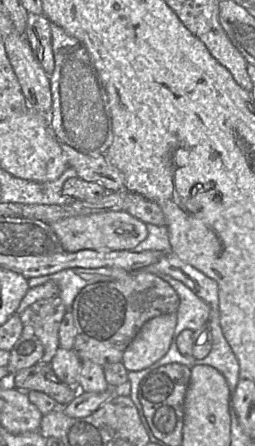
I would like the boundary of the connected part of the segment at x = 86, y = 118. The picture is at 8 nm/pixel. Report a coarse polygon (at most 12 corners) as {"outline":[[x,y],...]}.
{"outline":[[51,23],[51,127],[97,158],[113,142],[86,48]]}

